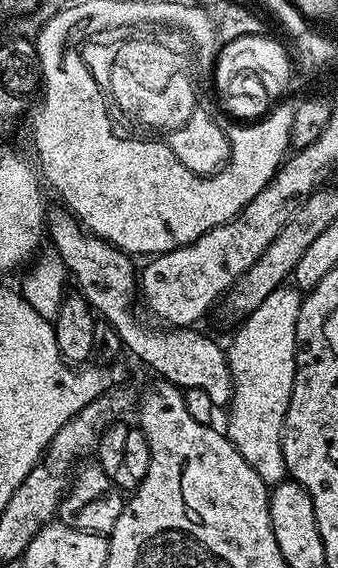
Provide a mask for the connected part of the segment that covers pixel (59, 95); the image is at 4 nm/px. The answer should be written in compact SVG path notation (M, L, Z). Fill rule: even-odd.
M37 54L37 61L41 69L43 101L31 120L31 140L35 143L39 168L44 178L55 187L56 194L64 200L60 201L67 211L73 213L87 231L132 257L154 258L160 252L171 252L229 222L246 204L253 202L257 194L261 194L291 148L295 109L290 103L283 102L260 119L243 122L243 132L231 132L230 140L235 140L235 164L231 164L223 176L215 176L215 180L195 180L191 172L183 172L183 168L175 164L175 156L171 156L167 148L159 148L159 142L127 144L127 140L115 140L115 136L111 136L111 128L107 128L107 124L113 116L108 101L95 89L95 84L91 84L91 76L87 76L87 68L83 68L83 64L75 66L75 78L73 82L67 82L65 74L61 74L57 56Z

